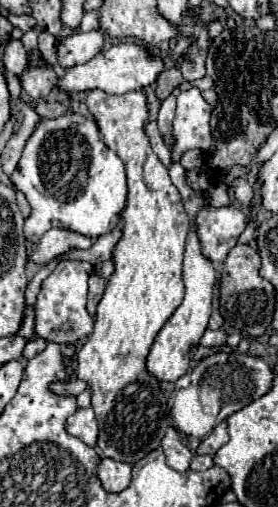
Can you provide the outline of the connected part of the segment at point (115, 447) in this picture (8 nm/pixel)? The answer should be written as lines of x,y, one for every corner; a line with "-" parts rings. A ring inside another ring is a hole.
93,89
93,91
87,91
85,105
87,105
89,113
95,117
101,141
113,143
111,149
125,163
127,205
121,211
121,225
123,225
121,233
123,235
121,235
117,247
113,249
115,271
107,279
105,293
97,305
93,333
87,337
87,341
77,351
77,361
79,361
77,377
87,381
89,387
93,389
91,405
93,405
97,421
99,421
99,441
97,441
99,453
103,457
135,465
149,451
153,451
161,445
161,439
169,427
167,399
163,397
159,381
147,373
145,361
147,361
155,335
161,331
161,327
167,323
167,319
173,315
173,311
181,305
181,299
185,293
183,279
181,279
181,267
183,267
185,241
187,241
187,233
189,233
189,217
185,213
183,199
181,199
177,187
169,179
167,167
153,153
153,149
149,145
149,137
145,135
145,123
149,119
145,93
129,91
123,95
109,95
101,89

